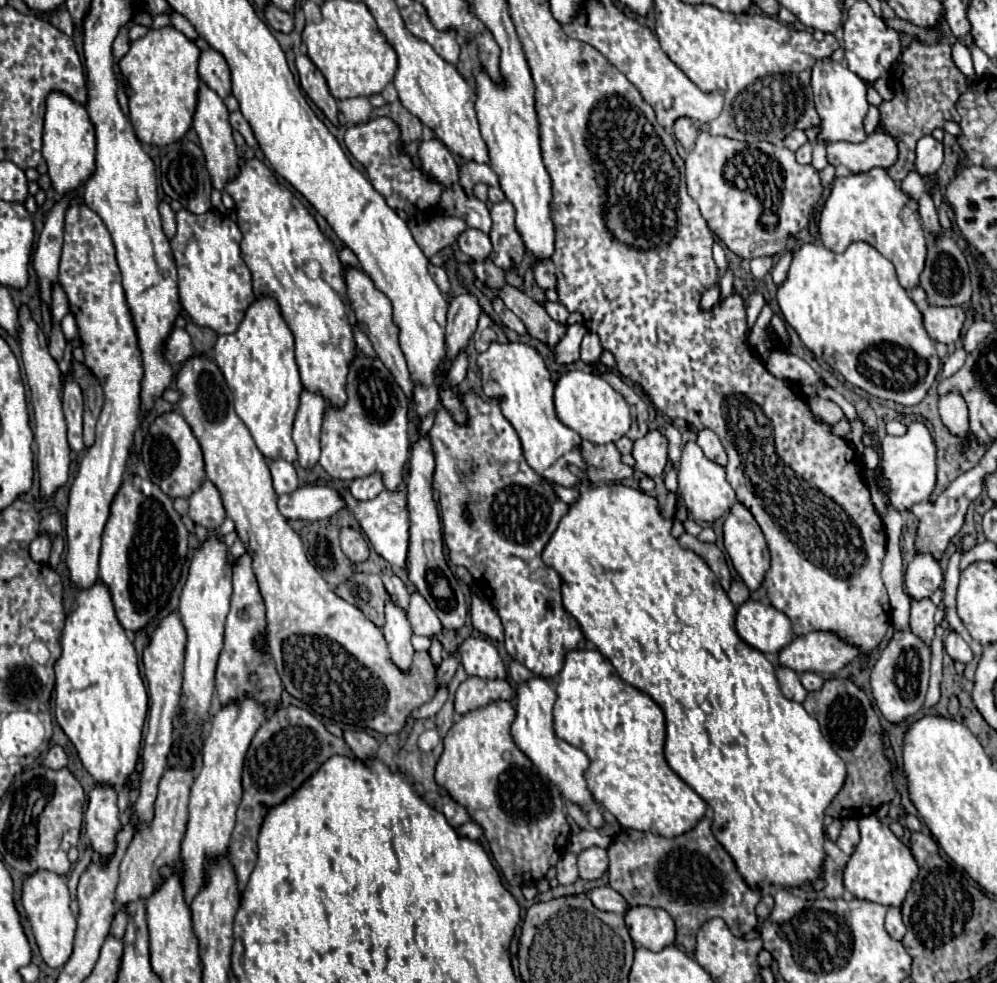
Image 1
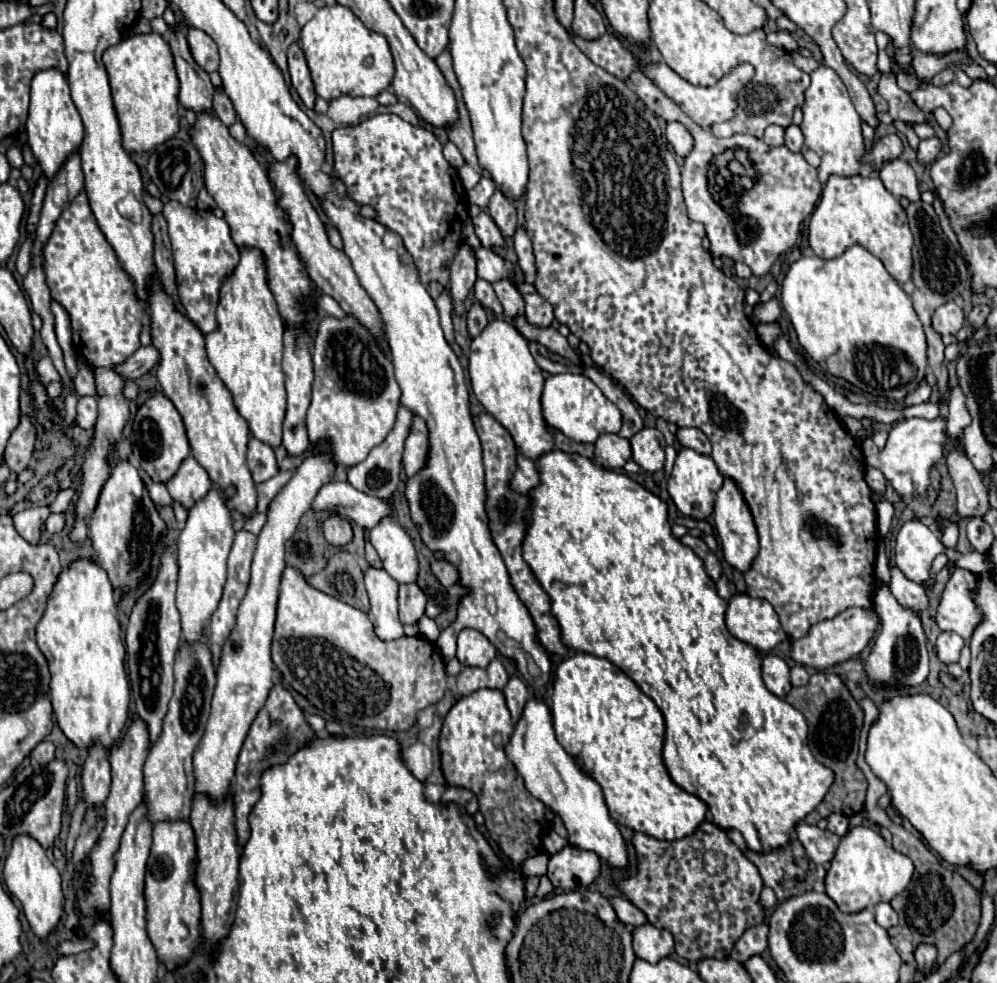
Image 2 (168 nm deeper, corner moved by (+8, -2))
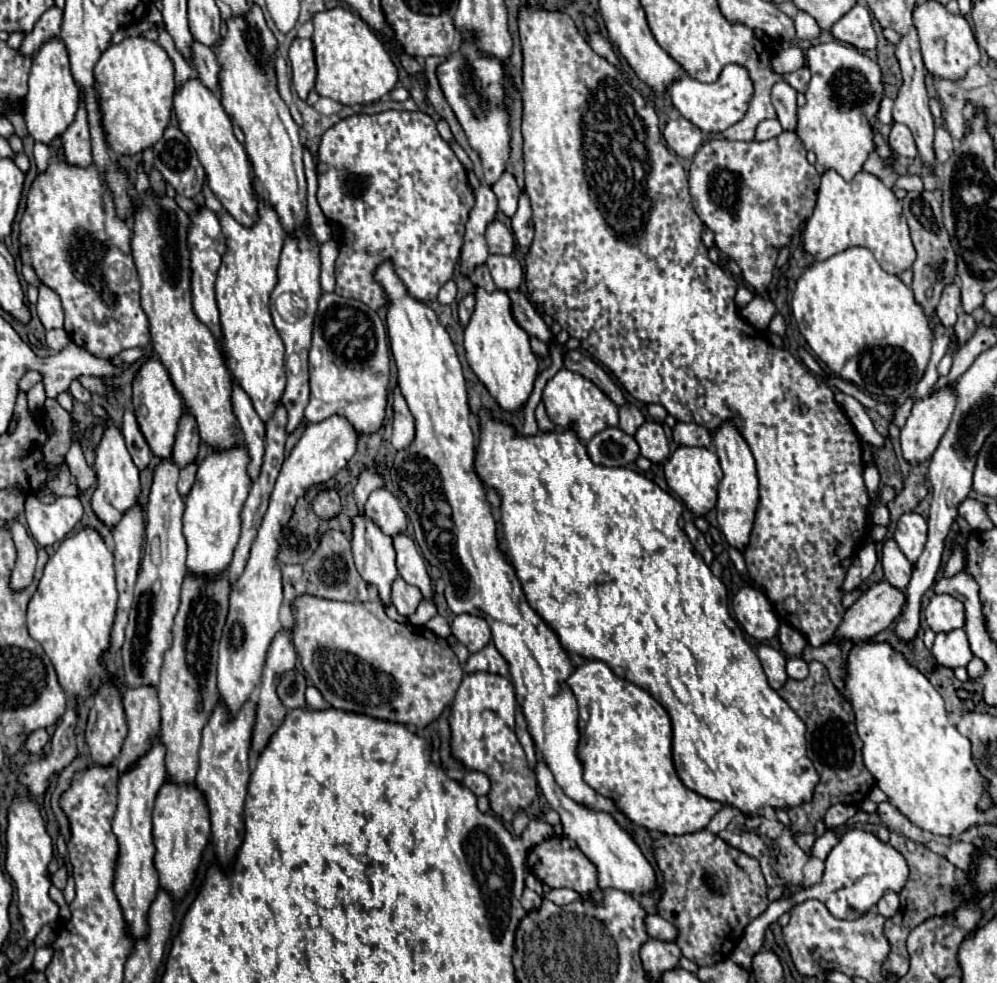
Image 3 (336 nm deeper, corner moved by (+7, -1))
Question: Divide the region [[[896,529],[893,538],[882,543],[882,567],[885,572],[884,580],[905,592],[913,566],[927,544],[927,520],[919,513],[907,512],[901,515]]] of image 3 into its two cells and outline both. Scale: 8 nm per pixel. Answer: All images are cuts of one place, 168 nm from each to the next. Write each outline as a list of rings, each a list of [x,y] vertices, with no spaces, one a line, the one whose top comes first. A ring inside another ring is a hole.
[[[907,512],[901,515],[896,529],[892,539],[911,566],[915,566],[927,544],[927,520],[919,513]]]
[[[892,538],[885,540],[882,550],[882,567],[885,578],[893,587],[906,591],[910,583],[913,566],[907,561],[905,555],[901,553],[896,541]]]

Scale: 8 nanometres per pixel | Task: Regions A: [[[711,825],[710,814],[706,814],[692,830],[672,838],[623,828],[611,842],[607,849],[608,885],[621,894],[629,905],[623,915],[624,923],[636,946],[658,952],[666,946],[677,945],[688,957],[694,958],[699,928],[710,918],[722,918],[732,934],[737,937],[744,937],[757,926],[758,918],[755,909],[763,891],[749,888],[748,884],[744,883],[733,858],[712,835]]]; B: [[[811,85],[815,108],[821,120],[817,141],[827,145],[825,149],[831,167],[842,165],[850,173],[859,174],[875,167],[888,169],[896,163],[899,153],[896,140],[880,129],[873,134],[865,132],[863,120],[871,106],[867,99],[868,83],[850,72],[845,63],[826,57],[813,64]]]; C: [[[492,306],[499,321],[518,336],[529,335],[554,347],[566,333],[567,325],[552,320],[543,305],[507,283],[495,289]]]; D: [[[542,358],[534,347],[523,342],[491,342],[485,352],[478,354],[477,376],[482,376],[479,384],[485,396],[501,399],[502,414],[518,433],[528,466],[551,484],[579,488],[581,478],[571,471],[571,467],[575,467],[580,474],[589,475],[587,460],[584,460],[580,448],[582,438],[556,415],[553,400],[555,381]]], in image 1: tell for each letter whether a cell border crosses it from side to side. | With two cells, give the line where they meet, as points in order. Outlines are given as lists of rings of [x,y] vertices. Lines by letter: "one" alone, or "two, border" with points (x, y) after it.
A: two, border (629, 906), (643, 904), (661, 907), (673, 922), (675, 944)
B: two, border (867, 134), (862, 140), (857, 142), (839, 140), (832, 141), (827, 145)
C: two, border (493, 298), (497, 297), (523, 323), (528, 334)
D: one

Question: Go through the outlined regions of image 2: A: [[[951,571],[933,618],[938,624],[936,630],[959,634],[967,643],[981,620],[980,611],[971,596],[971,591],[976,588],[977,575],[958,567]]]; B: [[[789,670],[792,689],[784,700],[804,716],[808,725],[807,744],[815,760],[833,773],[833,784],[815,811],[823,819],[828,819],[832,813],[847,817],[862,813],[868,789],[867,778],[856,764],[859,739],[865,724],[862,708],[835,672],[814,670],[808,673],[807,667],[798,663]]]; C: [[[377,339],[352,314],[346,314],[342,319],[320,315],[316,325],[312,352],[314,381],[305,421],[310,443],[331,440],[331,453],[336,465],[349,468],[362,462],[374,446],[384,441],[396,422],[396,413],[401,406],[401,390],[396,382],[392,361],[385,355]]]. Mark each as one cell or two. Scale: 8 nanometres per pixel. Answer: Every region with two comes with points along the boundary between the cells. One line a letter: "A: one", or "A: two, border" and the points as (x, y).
A: one
B: two, border (811, 673), (805, 685), (792, 687)
C: one

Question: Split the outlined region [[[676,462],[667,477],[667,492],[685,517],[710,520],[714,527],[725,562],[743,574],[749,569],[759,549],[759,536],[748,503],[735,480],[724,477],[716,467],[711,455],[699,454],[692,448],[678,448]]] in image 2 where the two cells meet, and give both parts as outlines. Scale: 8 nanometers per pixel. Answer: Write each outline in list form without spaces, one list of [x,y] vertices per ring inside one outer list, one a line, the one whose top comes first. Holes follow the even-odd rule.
[[[678,448],[676,462],[671,475],[667,477],[667,492],[676,504],[677,510],[685,517],[695,520],[710,520],[714,510],[716,492],[722,486],[724,475],[716,467],[711,455],[699,454],[692,448]]]
[[[724,477],[722,486],[716,492],[714,501],[711,522],[724,554],[725,562],[733,567],[736,573],[741,575],[749,569],[759,549],[759,536],[752,511],[748,507],[748,503],[746,503],[742,491],[732,478]]]

